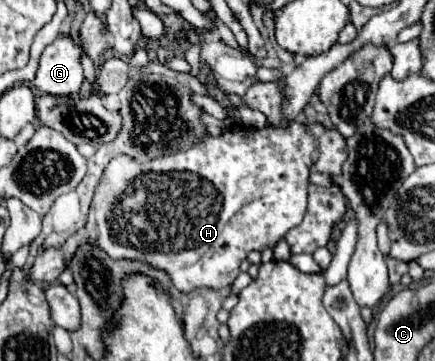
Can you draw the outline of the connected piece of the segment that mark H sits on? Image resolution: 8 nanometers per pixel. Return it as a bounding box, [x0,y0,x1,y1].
[25,118,317,292]

